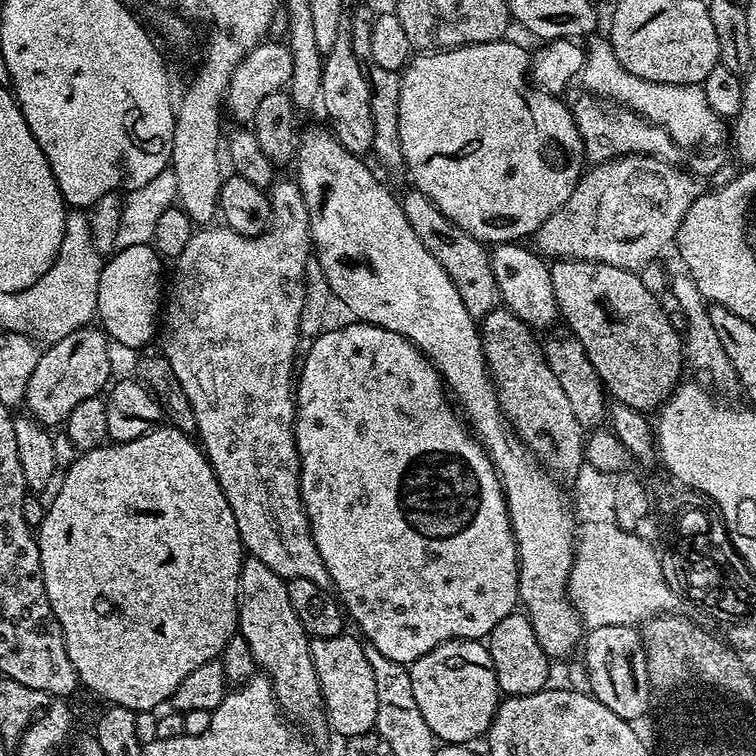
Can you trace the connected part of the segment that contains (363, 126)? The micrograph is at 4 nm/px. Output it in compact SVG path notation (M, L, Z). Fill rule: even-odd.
M338 32L337 41L323 59L320 106L330 118L331 131L352 153L364 156L372 149L373 114L370 106L372 92L369 90L367 73L354 54L353 32Z

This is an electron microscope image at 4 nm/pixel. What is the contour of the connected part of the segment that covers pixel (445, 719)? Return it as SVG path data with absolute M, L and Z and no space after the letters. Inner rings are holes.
M447 640L445 644L439 644L434 650L422 654L408 668L410 674L410 686L414 686L414 698L418 701L418 710L422 710L422 718L426 718L426 726L436 735L437 741L444 744L471 745L471 740L476 740L485 735L492 726L492 719L496 713L496 707L500 705L502 693L494 666L490 662L490 654L487 647L479 640Z

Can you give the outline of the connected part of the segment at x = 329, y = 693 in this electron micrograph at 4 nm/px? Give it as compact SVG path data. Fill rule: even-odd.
M341 634L334 638L315 638L310 643L310 658L314 662L314 674L318 674L320 693L324 699L326 724L343 738L361 736L373 731L378 718L378 693L374 687L374 670L370 670L370 662L364 653L364 644L355 635Z

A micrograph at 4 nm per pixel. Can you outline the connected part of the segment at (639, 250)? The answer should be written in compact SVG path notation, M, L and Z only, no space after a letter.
M619 156L605 164L592 164L581 175L574 194L538 226L534 233L535 251L556 260L589 260L631 270L646 267L667 244L669 247L675 241L678 226L694 199L693 177L687 171L679 172L676 166L657 156Z

